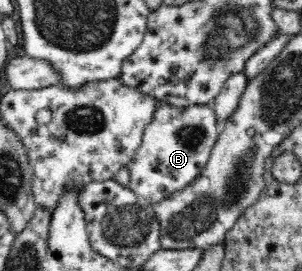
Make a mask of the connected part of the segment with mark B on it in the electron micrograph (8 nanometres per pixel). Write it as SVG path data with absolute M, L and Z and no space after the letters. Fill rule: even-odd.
M156 100L153 119L145 125L141 145L127 165L129 181L126 187L151 206L181 191L205 167L220 128L211 104L181 108Z

